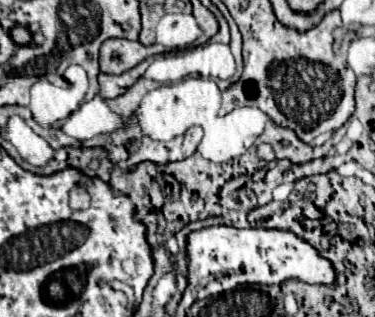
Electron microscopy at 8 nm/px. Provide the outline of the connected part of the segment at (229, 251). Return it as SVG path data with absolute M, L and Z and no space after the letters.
M210 226L198 232L190 232L186 240L188 252L188 278L200 278L200 298L220 294L232 290L240 285L274 285L296 278L308 284L332 284L334 282L334 268L328 260L320 258L318 252L296 234L288 230L262 230L262 228L248 228L238 230L230 226Z

